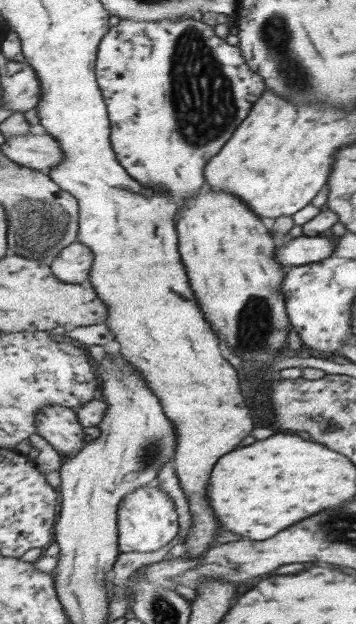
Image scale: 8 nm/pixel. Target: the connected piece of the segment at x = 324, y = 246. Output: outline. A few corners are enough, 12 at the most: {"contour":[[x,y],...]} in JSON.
{"contour":[[301,237],[278,243],[278,262],[303,266],[334,256],[335,237]]}

